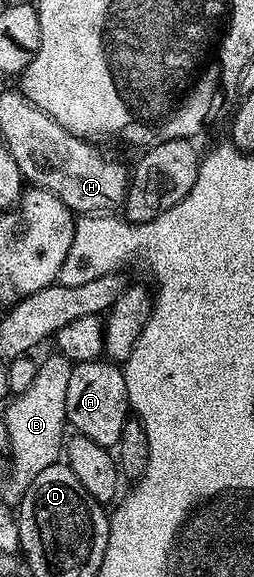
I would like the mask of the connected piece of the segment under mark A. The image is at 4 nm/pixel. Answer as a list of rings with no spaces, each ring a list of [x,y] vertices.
[[[98,358],[73,364],[71,379],[67,382],[65,419],[74,433],[91,438],[91,442],[99,442],[99,446],[113,450],[116,449],[125,421],[130,416],[125,373],[116,363]]]

